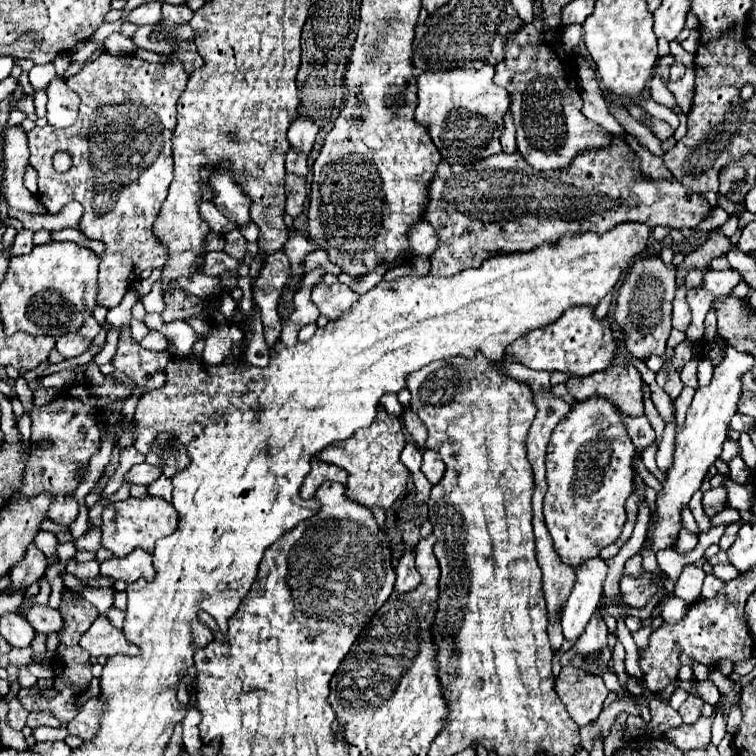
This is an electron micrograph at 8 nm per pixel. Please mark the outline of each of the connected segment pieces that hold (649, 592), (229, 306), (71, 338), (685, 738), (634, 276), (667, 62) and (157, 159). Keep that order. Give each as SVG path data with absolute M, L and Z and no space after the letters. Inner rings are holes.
M645 573L641 579L633 579L633 577L621 577L619 589L621 589L621 605L625 607L645 607L645 603L655 595L655 591L659 591L665 583L665 575L661 577L659 583L651 583L649 573Z
M223 296L220 298L220 306L218 310L224 315L226 320L232 320L237 307L238 304L235 303L231 296Z
M69 333L69 335L63 335L59 341L57 341L57 351L63 355L63 357L77 357L81 355L87 347L91 345L91 339L87 337L81 337L79 333Z
M699 717L697 723L693 725L679 725L671 727L663 733L663 739L667 743L673 743L681 751L691 751L691 749L701 749L707 747L711 741L711 723L713 717Z
M649 255L645 259L637 259L633 267L627 271L621 289L615 299L615 321L623 329L625 347L633 357L647 359L649 355L663 355L665 345L671 333L671 311L675 297L675 267L665 265L659 257Z
M665 55L665 57L661 57L661 59L657 61L657 75L663 79L665 85L669 83L669 67L671 67L673 61L675 61L675 59L673 59L671 55Z
M107 51L93 63L87 63L83 67L81 73L77 73L75 77L69 77L67 81L67 87L71 87L81 103L79 103L79 117L75 121L75 125L67 127L67 129L55 129L51 125L47 127L35 127L29 131L29 151L31 151L31 157L29 157L29 165L37 171L37 177L39 177L39 197L41 197L41 203L45 205L47 213L55 215L59 213L69 201L79 201L83 207L85 207L85 213L79 221L79 229L87 235L87 239L95 239L95 241L101 241L105 243L105 251L99 255L99 293L97 293L97 303L111 309L115 305L121 303L123 295L127 293L127 289L131 287L131 283L135 283L139 279L139 273L143 269L161 269L165 265L165 249L161 249L161 245L157 245L157 239L153 237L153 221L157 219L157 213L161 209L161 203L165 201L167 197L167 189L173 181L173 159L171 159L171 137L173 137L173 131L175 131L175 125L177 125L177 119L175 119L175 105L177 105L177 99L181 97L181 93L185 91L185 85L187 85L187 73L181 69L181 63L169 63L165 65L165 69L161 67L161 63L147 63L147 61L141 61L137 59L135 55L109 55ZM57 151L65 151L71 155L71 169L67 173L57 173L53 169L53 155Z

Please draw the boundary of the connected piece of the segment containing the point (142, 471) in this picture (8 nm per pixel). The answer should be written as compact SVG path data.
M139 463L129 469L129 473L123 477L123 481L129 485L151 485L159 475L161 475L161 469L157 469L155 465Z

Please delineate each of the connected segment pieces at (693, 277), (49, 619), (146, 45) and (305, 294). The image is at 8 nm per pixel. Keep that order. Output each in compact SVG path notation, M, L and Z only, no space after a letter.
M691 269L689 273L687 273L687 279L685 279L685 283L687 283L687 289L699 289L699 287L703 287L703 277L705 277L705 273L707 273L707 269Z
M33 605L27 609L25 615L33 629L41 633L53 633L63 625L61 613L57 609L51 609L49 605Z
M144 25L138 28L138 30L133 34L131 39L138 48L145 49L147 51L152 51L157 53L157 44L151 44L149 42L149 34L155 28L155 25Z
M317 267L313 269L309 275L305 275L302 279L302 288L297 291L297 295L293 297L293 305L295 305L295 311L287 317L287 319L281 319L283 323L283 331L281 331L281 341L287 343L287 345L295 345L297 343L297 333L303 325L307 323L315 323L317 317L319 317L319 309L311 303L311 289L312 287L321 281L323 275L325 275L325 269Z

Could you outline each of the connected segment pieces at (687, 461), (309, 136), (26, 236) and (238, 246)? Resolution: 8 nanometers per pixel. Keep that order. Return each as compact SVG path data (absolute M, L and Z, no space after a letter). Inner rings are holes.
M725 347L725 359L713 369L711 385L699 387L695 391L693 403L687 409L685 425L675 437L675 453L673 463L665 471L665 477L661 481L661 491L657 493L655 501L655 525L647 533L647 539L643 545L649 545L655 553L667 547L673 547L673 543L679 537L681 529L681 511L687 507L693 493L701 487L703 477L707 475L709 467L717 461L721 455L723 443L727 439L727 429L731 417L737 413L737 401L741 397L741 375L747 373L753 367L753 357L747 353L739 353L733 347Z
M297 115L297 117L293 119L291 127L289 127L289 143L291 143L293 147L297 147L301 153L309 155L317 131L319 131L319 127L317 127L309 117Z
M23 229L17 233L9 253L11 253L11 257L17 257L17 255L27 255L31 249L33 249L33 231Z
M239 229L231 231L225 239L227 239L225 253L229 253L229 255L235 257L235 259L243 259L243 255L247 253L247 251L245 251L245 249L247 249L247 241L245 241L245 237L239 233Z

